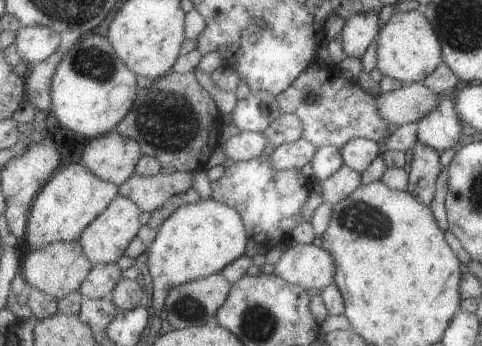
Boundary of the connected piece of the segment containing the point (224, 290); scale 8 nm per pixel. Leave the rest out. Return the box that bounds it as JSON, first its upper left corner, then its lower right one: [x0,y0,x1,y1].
[165,273,232,328]

